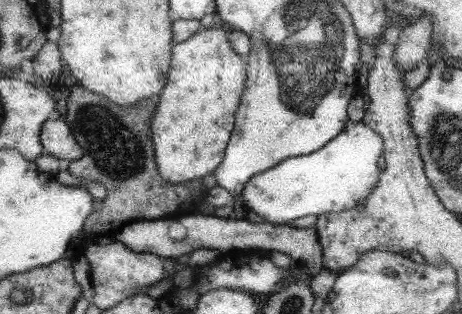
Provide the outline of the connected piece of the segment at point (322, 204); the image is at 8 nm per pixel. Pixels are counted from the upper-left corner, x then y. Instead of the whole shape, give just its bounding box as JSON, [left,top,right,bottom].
[240,121,385,225]

